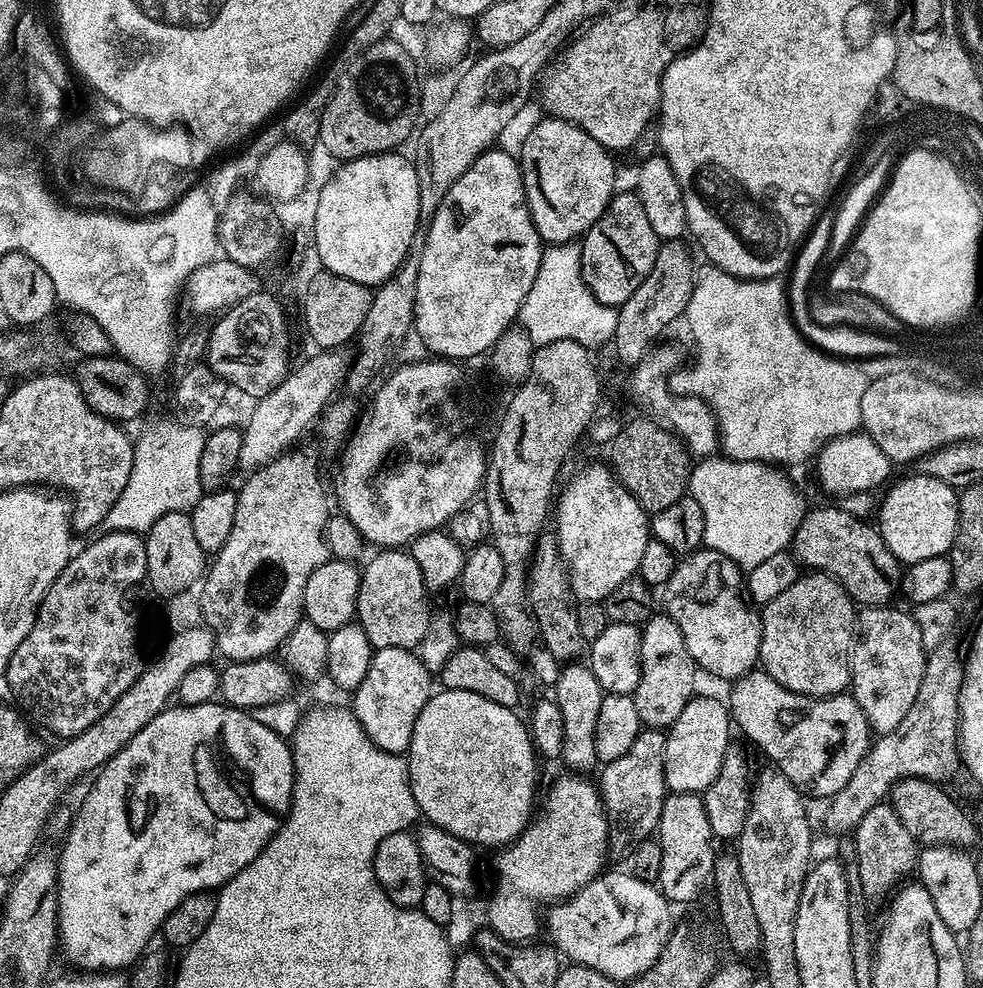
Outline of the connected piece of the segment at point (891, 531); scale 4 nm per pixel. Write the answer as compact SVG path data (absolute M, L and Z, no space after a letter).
M913 474L900 480L884 496L880 504L880 537L901 565L911 566L922 558L947 556L958 523L957 489L938 478Z

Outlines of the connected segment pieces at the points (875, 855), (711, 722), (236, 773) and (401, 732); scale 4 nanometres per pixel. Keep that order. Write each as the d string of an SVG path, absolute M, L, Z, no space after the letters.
M881 802L866 810L866 818L858 822L854 835L858 850L859 877L862 878L862 890L869 901L874 902L879 896L891 897L902 882L909 879L907 876L917 871L918 841L910 834L910 830L906 830L906 826L902 826L902 818L898 818L891 803Z
M697 694L692 697L692 701L678 714L672 727L666 732L666 754L664 755L664 783L669 793L674 792L694 792L703 794L718 778L718 770L722 770L722 758L726 750L730 747L728 740L728 728L730 729L730 713L727 703L723 699L715 700L712 696Z
M224 702L211 704L199 704L198 706L169 706L134 738L118 754L114 754L95 773L92 785L72 817L68 827L66 839L63 841L64 849L58 855L58 887L56 889L56 919L58 921L58 940L64 946L64 952L72 964L86 970L122 970L135 965L145 952L149 951L151 942L163 929L166 918L182 903L190 894L195 892L207 892L219 889L234 874L243 872L246 866L255 864L257 858L262 855L270 838L280 828L288 807L292 805L292 787L296 777L296 768L292 764L292 749L289 741L268 730L260 722L256 722L251 711L231 707Z
M378 648L372 653L370 670L366 670L366 678L356 689L356 696L350 701L358 722L366 730L366 734L378 746L387 752L407 753L410 738L414 734L414 722L418 722L418 714L422 714L422 706L434 695L433 673L422 666L419 655L407 648Z

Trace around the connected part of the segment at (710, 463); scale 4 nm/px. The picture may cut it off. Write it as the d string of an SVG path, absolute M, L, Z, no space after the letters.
M713 454L693 463L688 479L688 492L702 506L704 519L703 547L713 548L718 554L726 554L742 570L751 570L766 558L785 551L791 545L798 526L806 511L804 496L792 485L788 476L783 476L779 467L761 464L758 460L730 460L723 454Z

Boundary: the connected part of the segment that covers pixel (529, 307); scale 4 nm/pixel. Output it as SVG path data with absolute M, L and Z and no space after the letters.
M579 243L548 244L544 248L534 286L530 286L530 294L520 307L518 324L536 346L572 339L595 350L615 337L618 311L613 305L598 302L586 286L580 269Z

